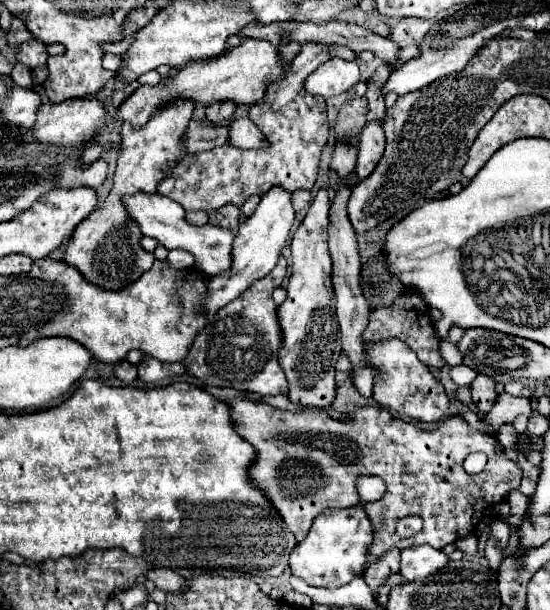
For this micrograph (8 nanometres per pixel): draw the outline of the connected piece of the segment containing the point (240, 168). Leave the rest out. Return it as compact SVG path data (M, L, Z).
M304 42L300 54L294 58L290 76L284 76L278 84L270 84L264 98L250 108L250 120L270 140L270 148L266 152L240 150L228 144L208 152L188 154L182 164L170 168L170 176L162 180L158 192L176 200L184 210L214 210L230 202L240 206L252 194L264 196L270 186L276 184L288 192L312 190L318 178L322 148L330 136L330 126L324 100L306 96L306 92L302 92L302 80L332 58L330 48L334 48L334 44Z

